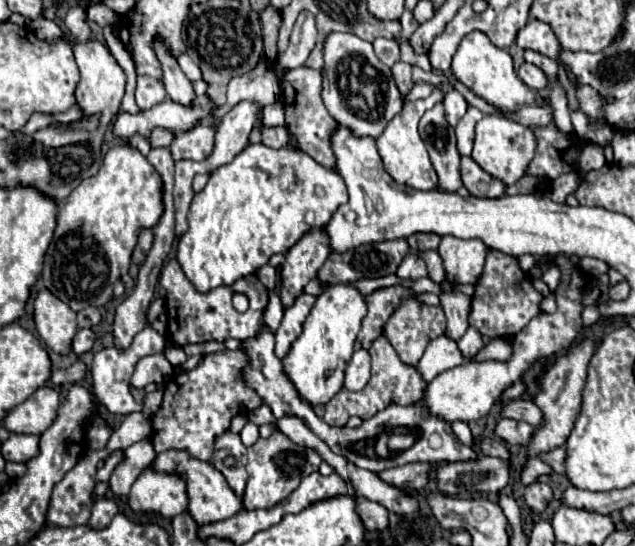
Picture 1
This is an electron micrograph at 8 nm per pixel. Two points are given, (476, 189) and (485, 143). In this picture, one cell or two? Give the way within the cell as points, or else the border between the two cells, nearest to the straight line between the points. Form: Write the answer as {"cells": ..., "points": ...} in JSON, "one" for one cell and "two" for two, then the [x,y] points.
{"cells":"two","points":[[471,156],[480,165],[482,170],[488,172],[490,176],[505,182],[507,187]]}

